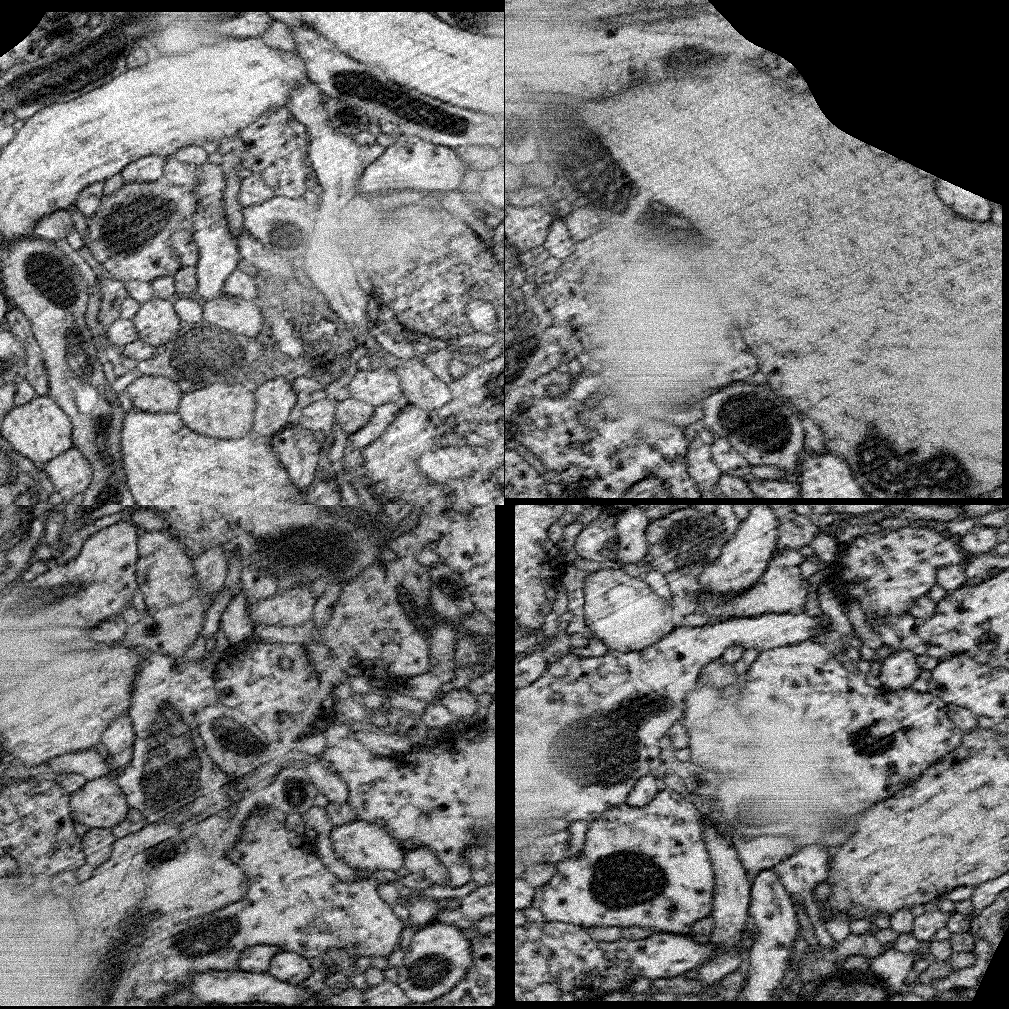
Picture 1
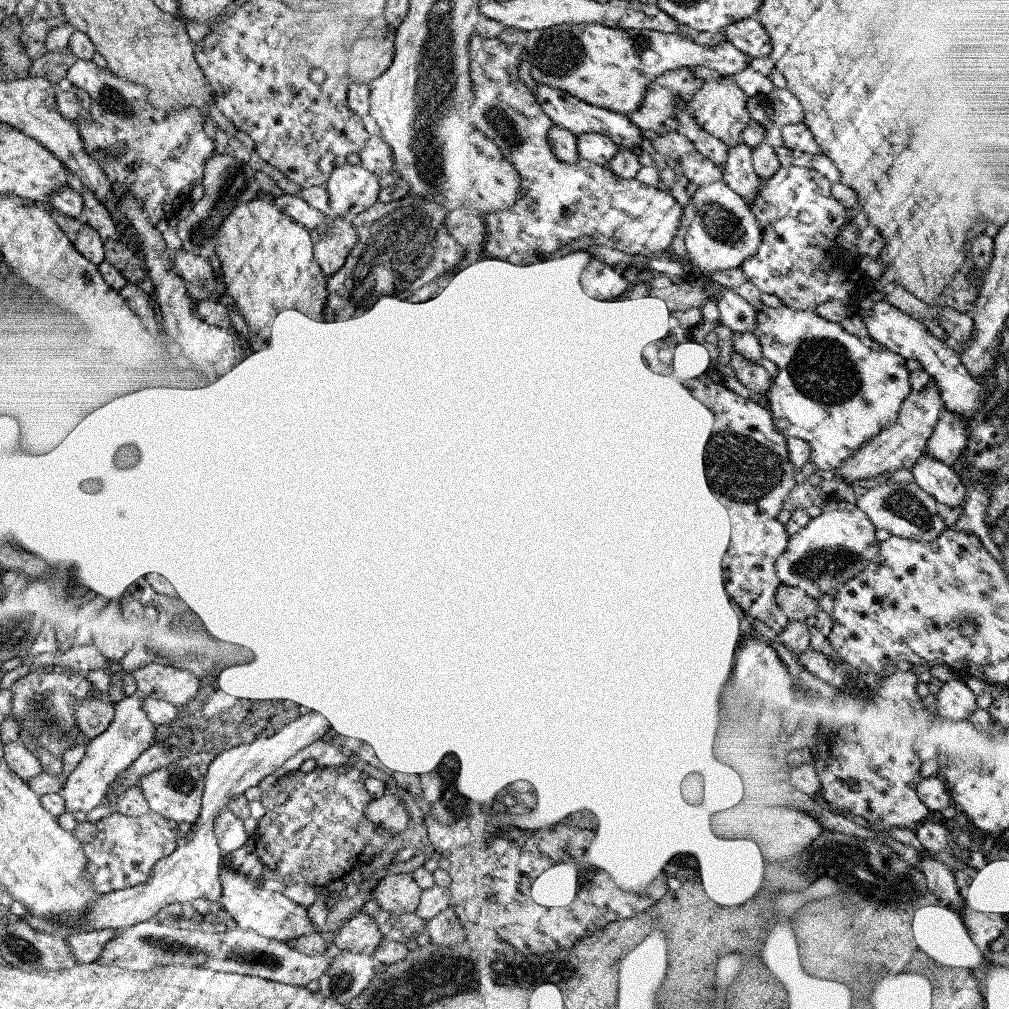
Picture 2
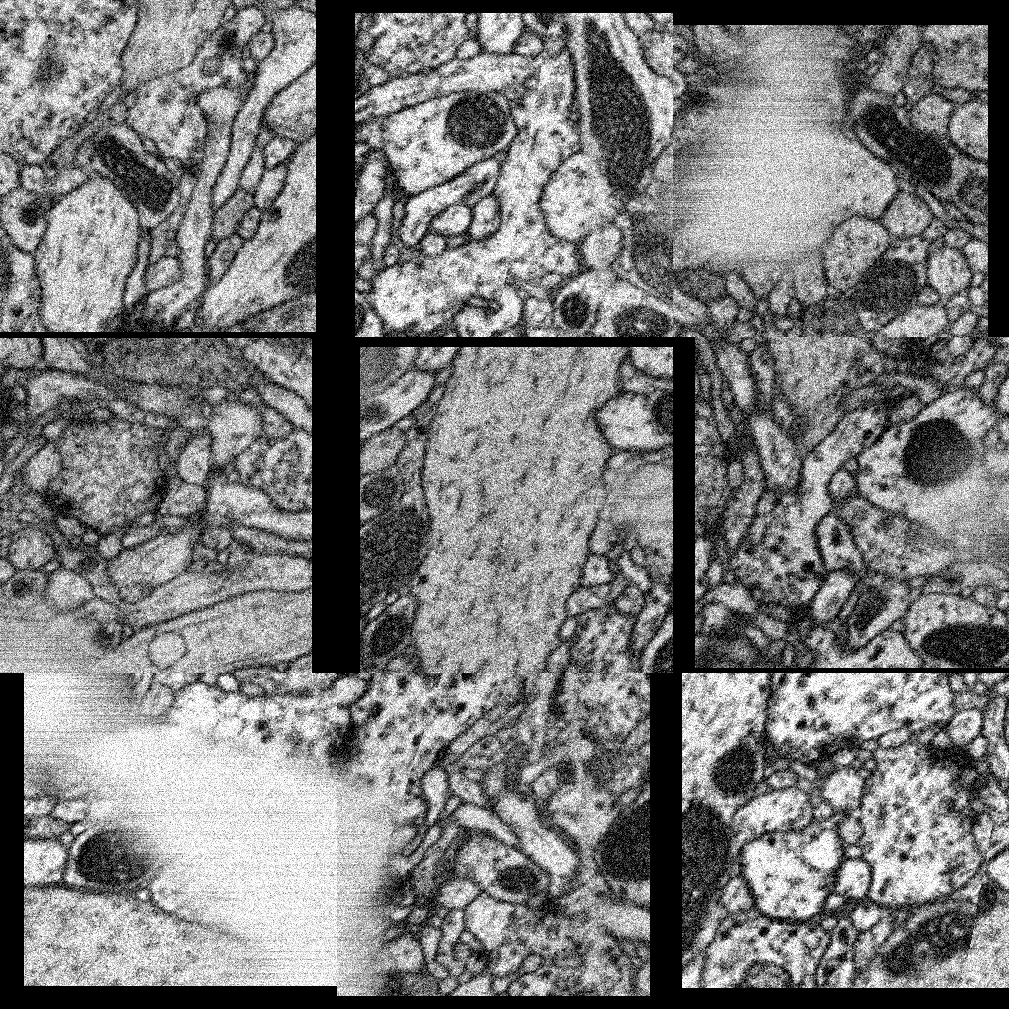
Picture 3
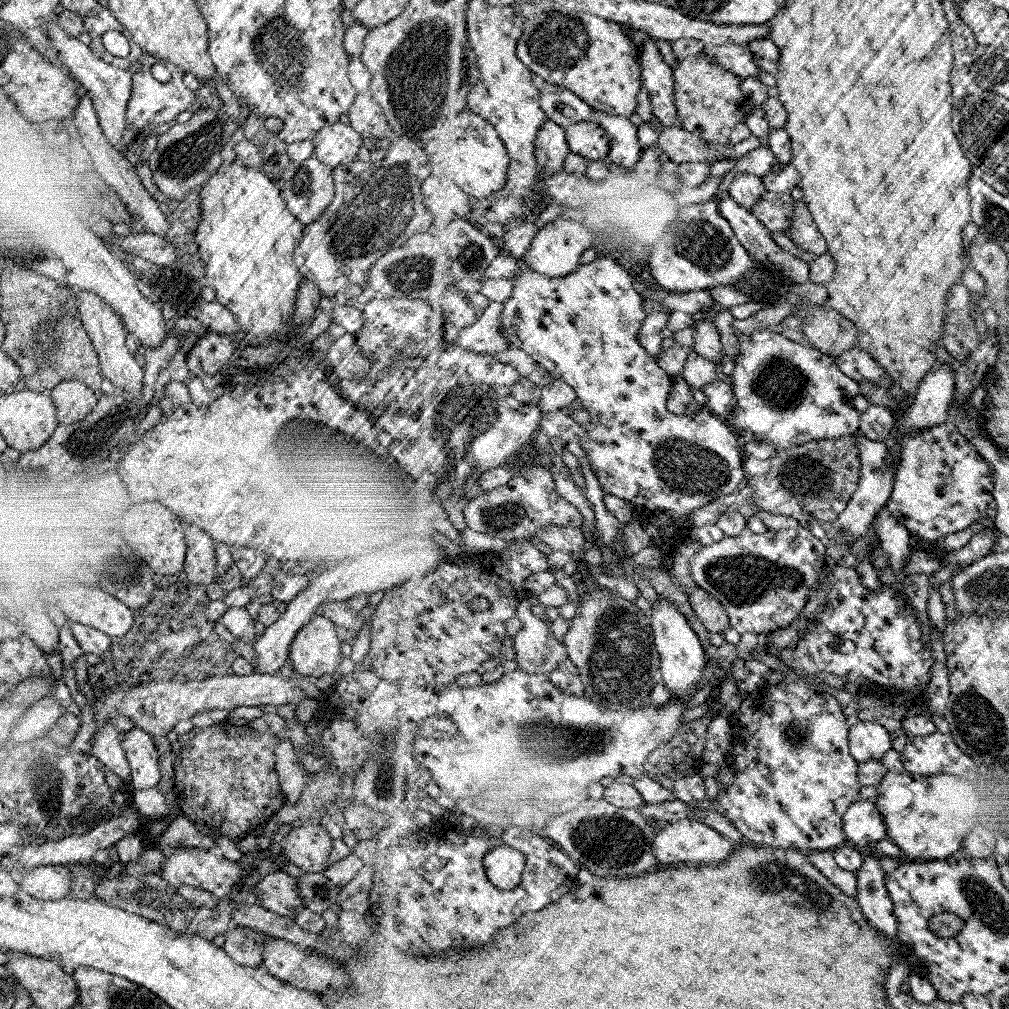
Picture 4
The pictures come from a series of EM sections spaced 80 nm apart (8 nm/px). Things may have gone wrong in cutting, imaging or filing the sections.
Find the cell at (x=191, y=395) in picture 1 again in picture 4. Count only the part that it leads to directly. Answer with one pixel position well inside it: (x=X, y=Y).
(x=151, y=533)

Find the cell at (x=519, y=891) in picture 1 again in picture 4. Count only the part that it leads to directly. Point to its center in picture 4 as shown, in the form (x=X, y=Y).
(x=708, y=344)

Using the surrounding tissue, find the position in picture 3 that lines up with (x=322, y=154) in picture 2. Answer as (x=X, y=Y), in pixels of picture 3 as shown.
(x=23, y=134)

